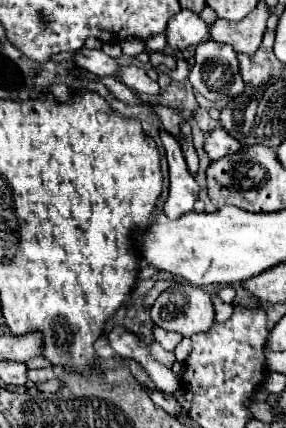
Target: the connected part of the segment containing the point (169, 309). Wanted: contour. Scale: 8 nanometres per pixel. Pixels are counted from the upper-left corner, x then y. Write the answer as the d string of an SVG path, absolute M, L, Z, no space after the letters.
M178 282L156 298L150 316L164 330L192 336L194 332L206 332L214 324L214 306L210 294L202 288Z

